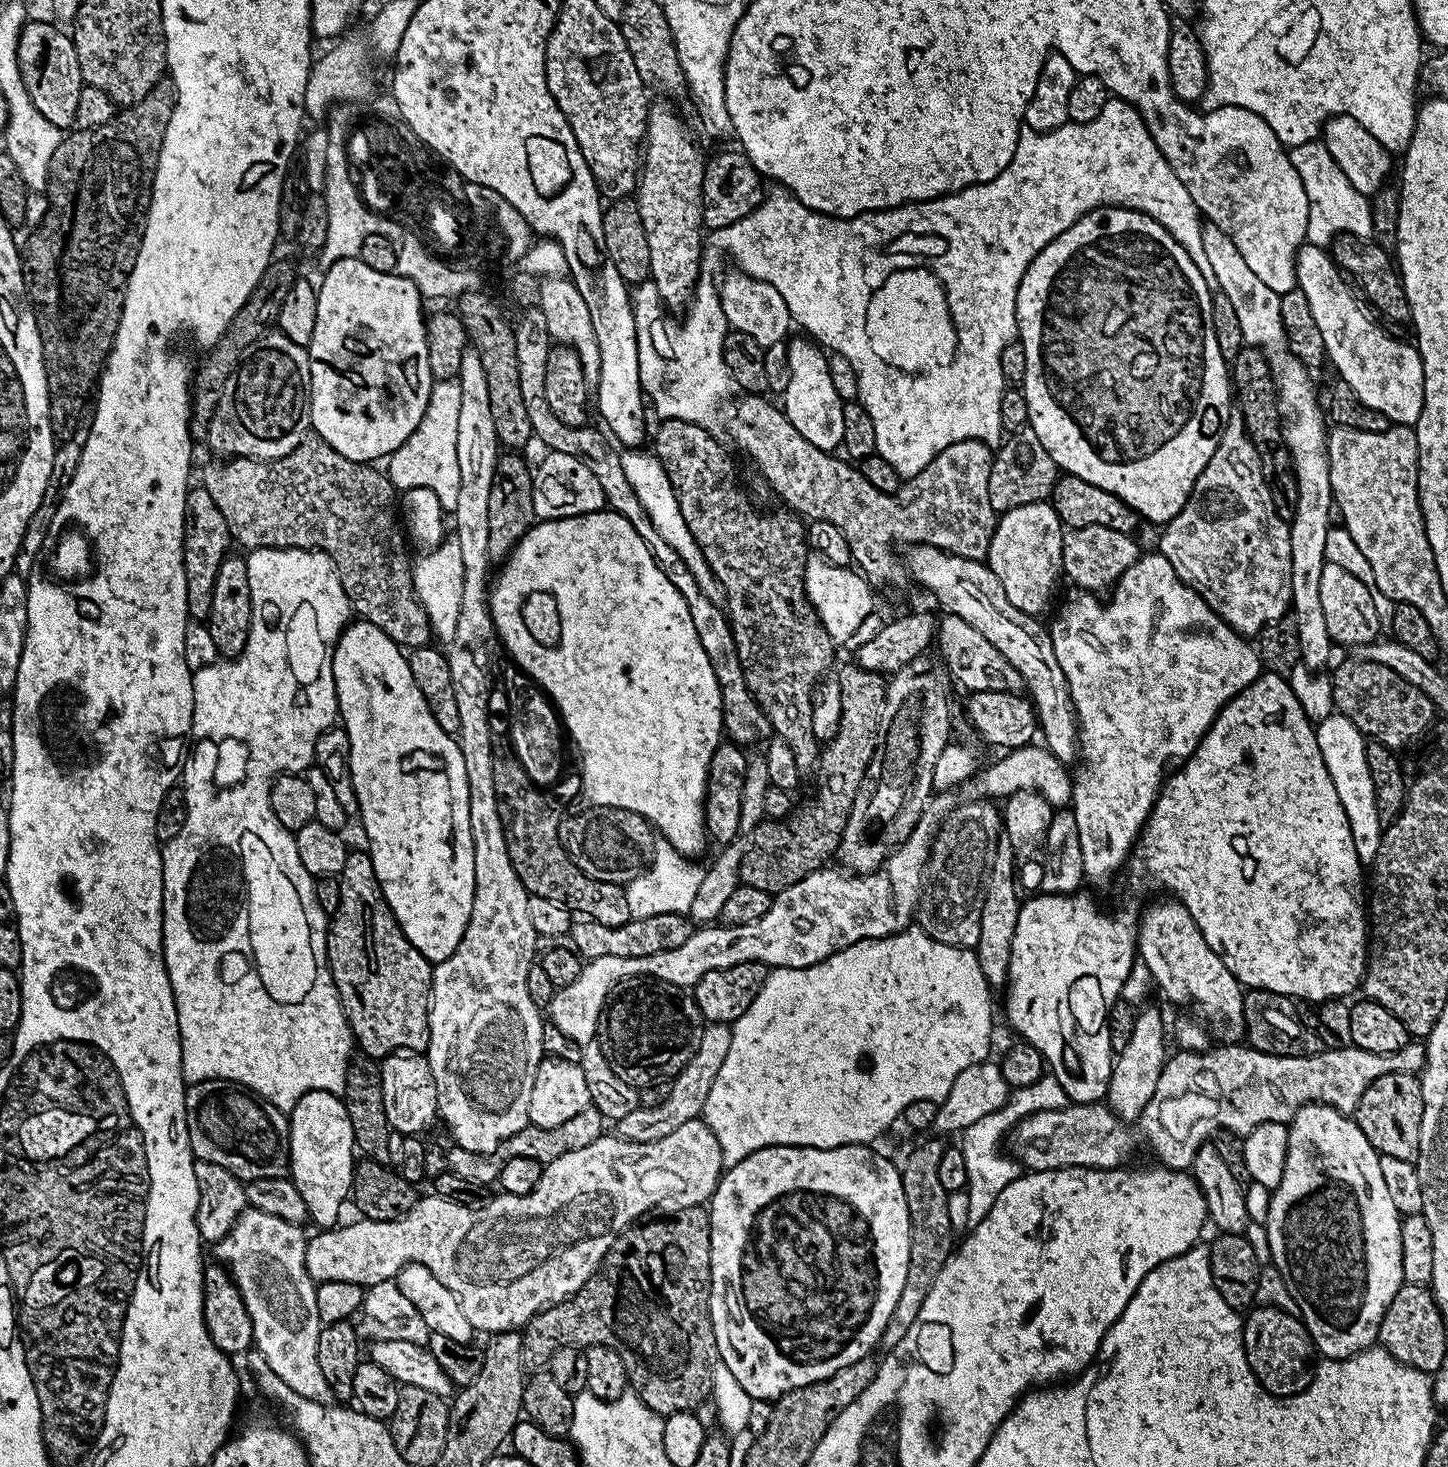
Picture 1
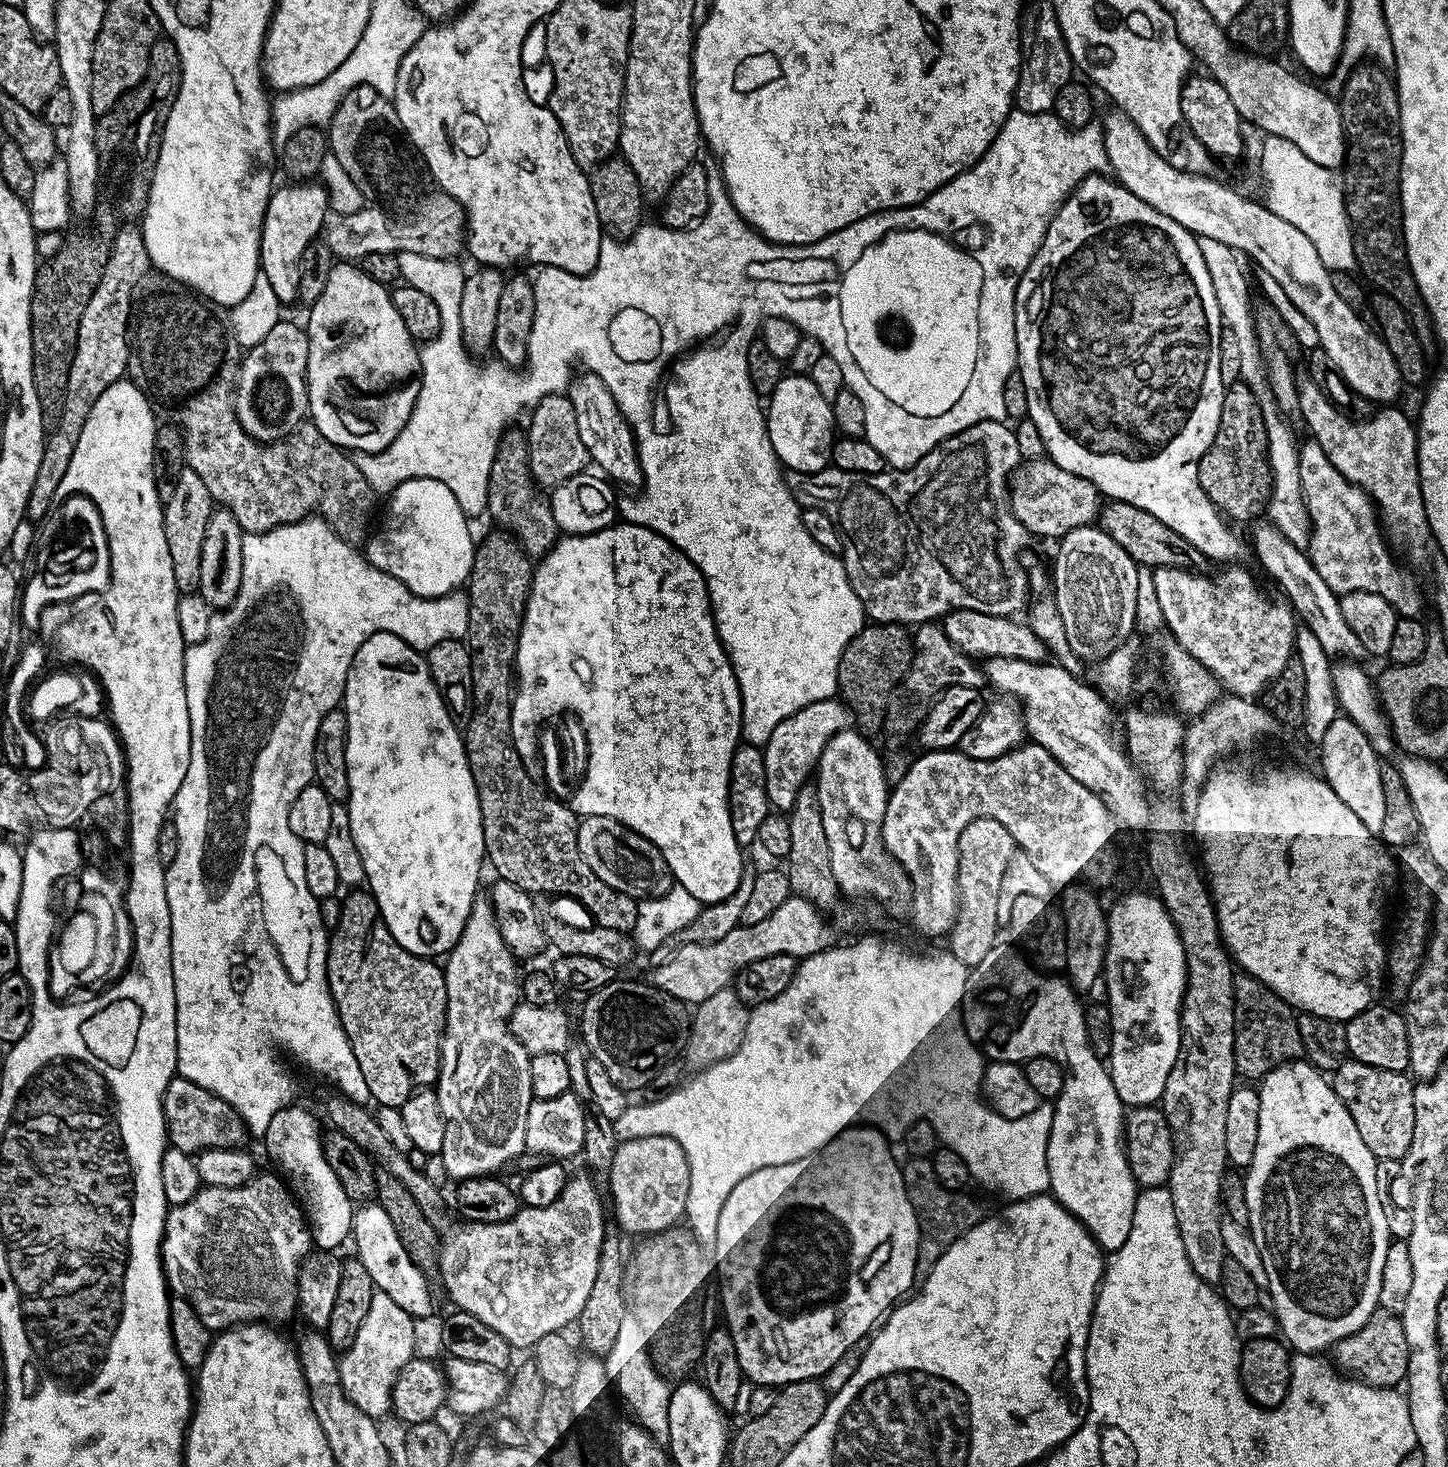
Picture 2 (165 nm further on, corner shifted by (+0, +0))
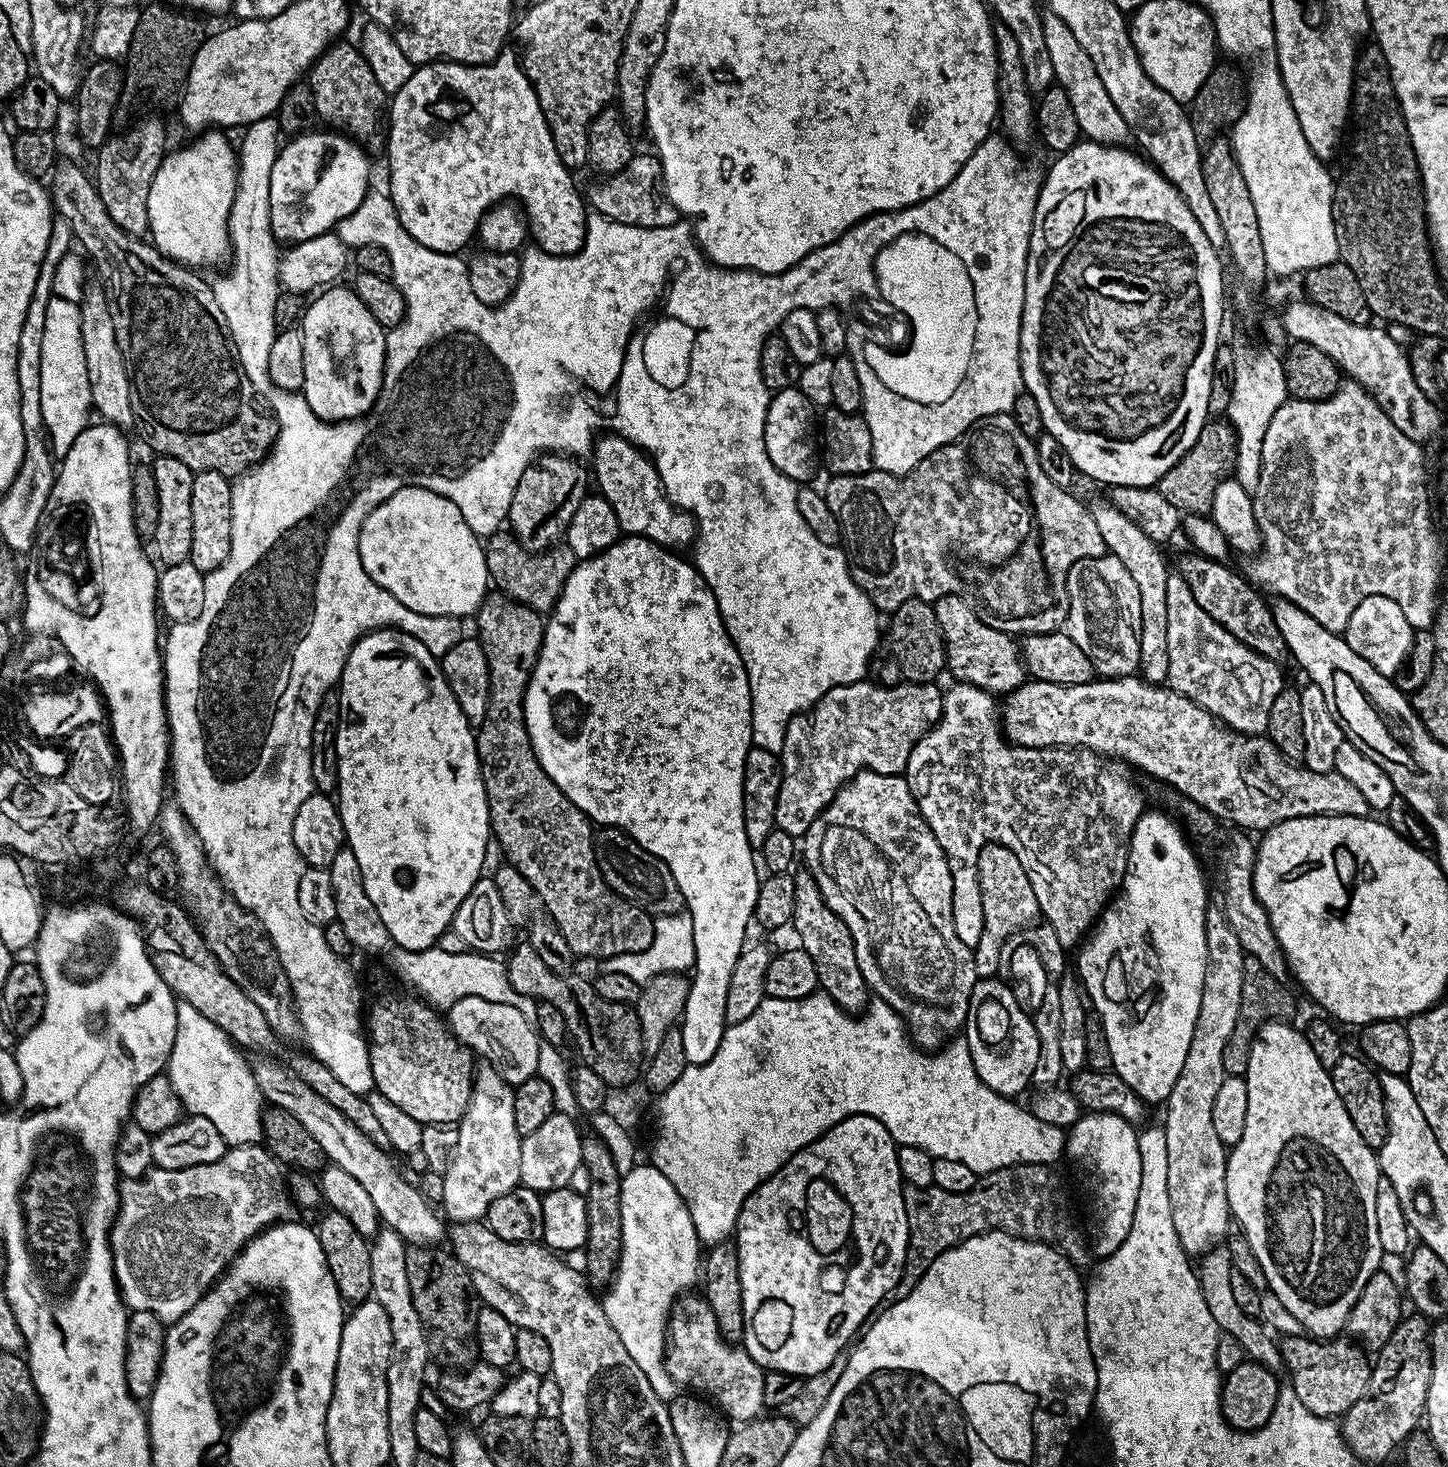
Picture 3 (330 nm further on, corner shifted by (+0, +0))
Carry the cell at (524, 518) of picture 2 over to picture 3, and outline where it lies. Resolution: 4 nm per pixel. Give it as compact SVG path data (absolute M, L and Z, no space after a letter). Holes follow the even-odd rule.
M508 530L498 531L487 537L486 559L491 579L500 587L497 589L541 614L551 613L555 609L556 600L578 563L578 557L570 547L556 546L551 550L533 554Z

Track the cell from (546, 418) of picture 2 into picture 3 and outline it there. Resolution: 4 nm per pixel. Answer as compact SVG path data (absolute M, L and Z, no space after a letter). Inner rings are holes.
M544 454L533 459L522 474L510 502L506 521L513 536L533 554L551 549L567 533L574 510L590 492L590 472L568 454ZM589 484L589 488L588 488ZM556 540L556 541L555 541Z

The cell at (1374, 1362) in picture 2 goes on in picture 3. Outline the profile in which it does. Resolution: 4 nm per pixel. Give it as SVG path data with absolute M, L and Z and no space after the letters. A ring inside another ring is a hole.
M1301 1334L1285 1336L1279 1341L1286 1376L1292 1379L1289 1380L1290 1386L1294 1394L1298 1394L1298 1402L1302 1402L1302 1406L1306 1406L1310 1414L1329 1418L1343 1417L1350 1410L1350 1406L1354 1406L1354 1402L1358 1402L1358 1398L1366 1394L1372 1372L1369 1353L1359 1343L1344 1339L1323 1340Z

